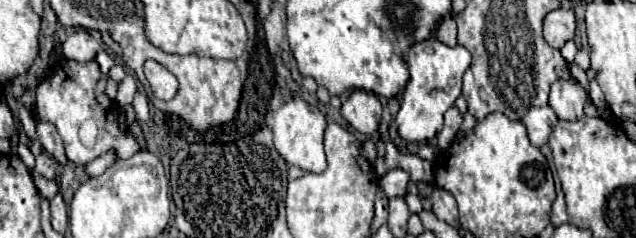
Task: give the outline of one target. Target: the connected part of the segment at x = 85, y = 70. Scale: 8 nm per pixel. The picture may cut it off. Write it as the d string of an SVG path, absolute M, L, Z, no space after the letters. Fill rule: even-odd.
M66 60L66 64L58 72L54 72L50 78L40 82L36 86L34 114L38 120L48 120L50 124L56 126L56 130L66 146L66 156L76 166L86 166L88 162L92 162L94 158L98 158L110 150L116 152L118 160L126 160L140 150L138 140L128 130L120 130L120 126L118 126L120 124L118 106L106 96L106 76L100 72L96 60L84 62L84 64ZM88 120L96 120L98 134L90 148L82 148L78 132Z

